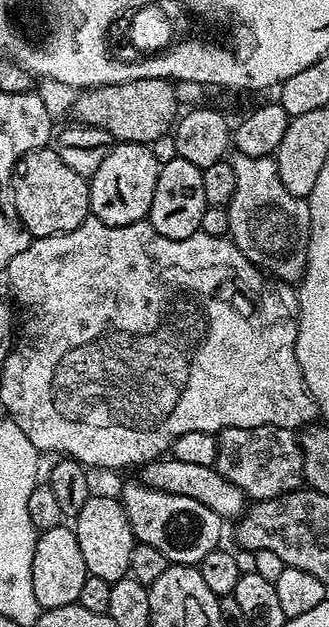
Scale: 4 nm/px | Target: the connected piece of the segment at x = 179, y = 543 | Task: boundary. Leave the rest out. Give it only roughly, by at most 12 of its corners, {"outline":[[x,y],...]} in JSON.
{"outline":[[144,484],[119,501],[137,542],[170,564],[218,549],[214,510]]}

